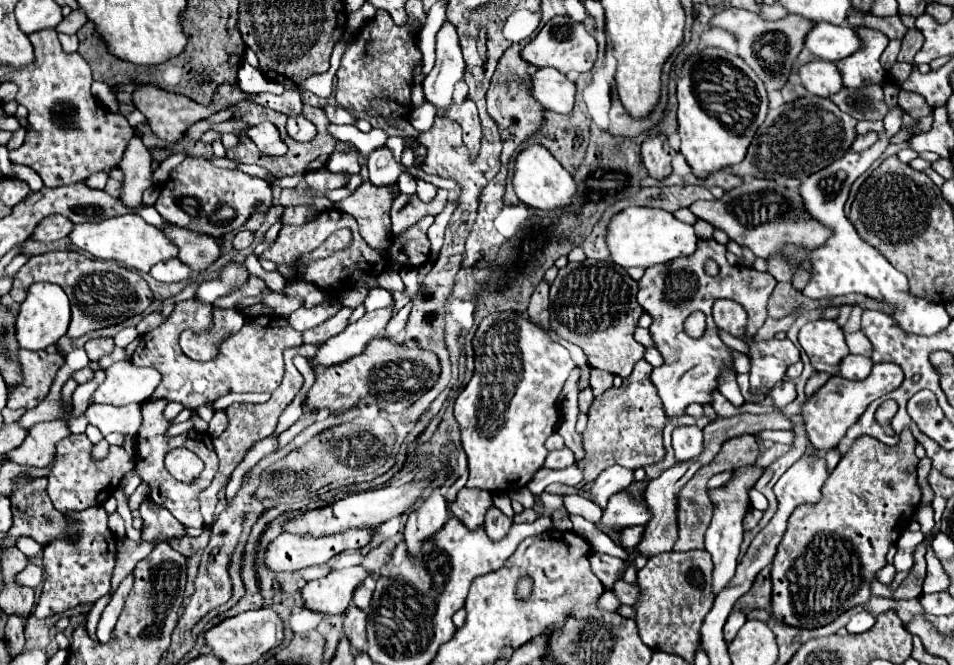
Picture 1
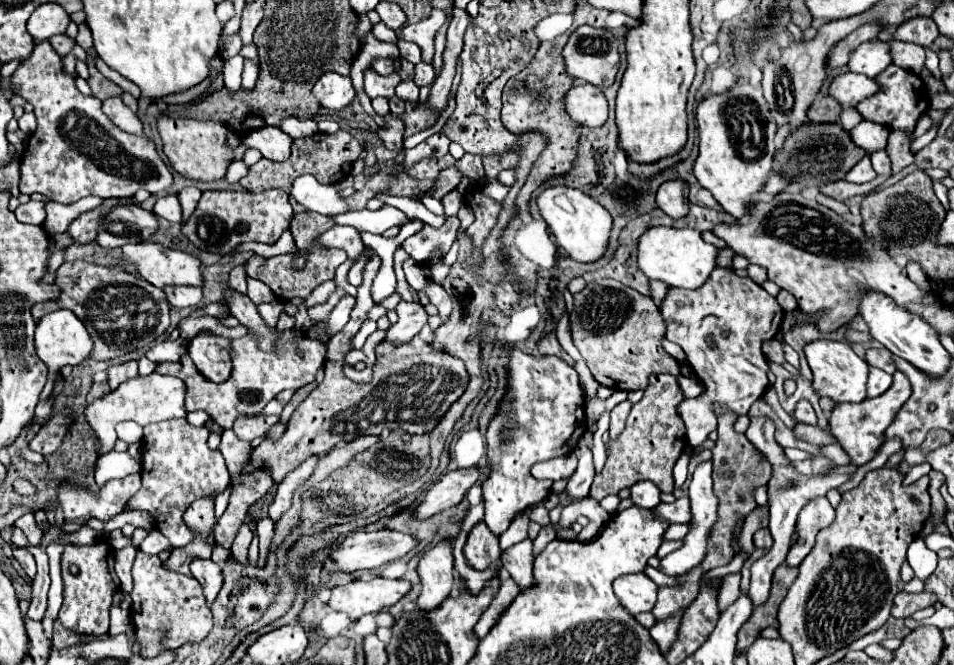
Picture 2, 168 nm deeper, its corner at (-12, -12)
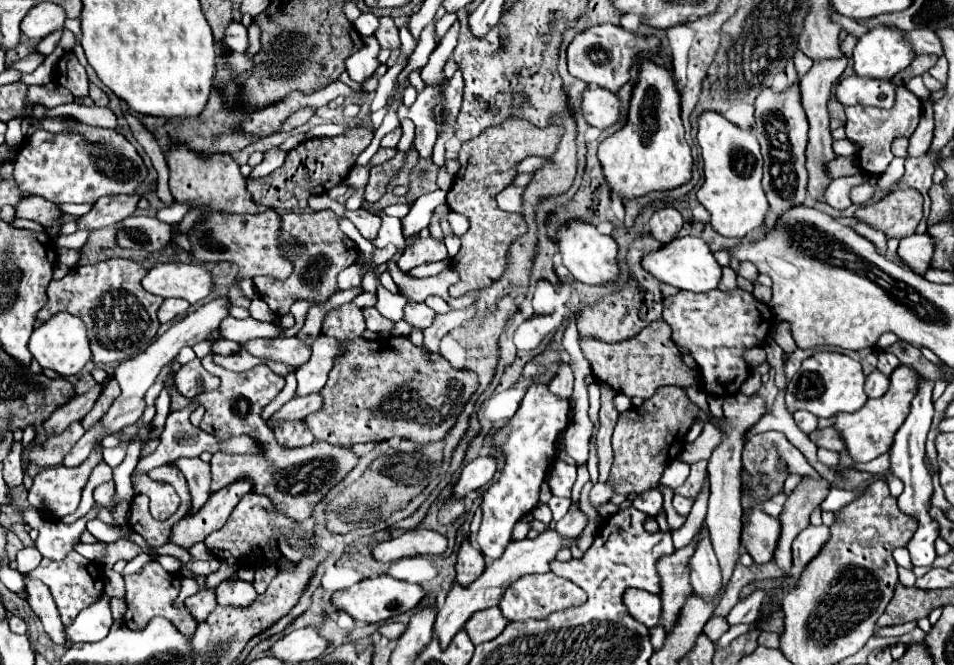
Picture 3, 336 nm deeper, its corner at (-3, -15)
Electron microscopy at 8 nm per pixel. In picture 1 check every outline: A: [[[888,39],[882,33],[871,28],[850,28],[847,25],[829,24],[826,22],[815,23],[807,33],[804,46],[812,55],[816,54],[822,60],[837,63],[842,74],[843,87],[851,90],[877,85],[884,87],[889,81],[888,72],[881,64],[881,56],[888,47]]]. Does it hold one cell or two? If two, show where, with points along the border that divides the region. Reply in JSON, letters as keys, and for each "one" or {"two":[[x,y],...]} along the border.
{"A":{"two":[[855,29],[862,40],[863,45],[861,49],[855,54],[839,59],[837,62]]}}

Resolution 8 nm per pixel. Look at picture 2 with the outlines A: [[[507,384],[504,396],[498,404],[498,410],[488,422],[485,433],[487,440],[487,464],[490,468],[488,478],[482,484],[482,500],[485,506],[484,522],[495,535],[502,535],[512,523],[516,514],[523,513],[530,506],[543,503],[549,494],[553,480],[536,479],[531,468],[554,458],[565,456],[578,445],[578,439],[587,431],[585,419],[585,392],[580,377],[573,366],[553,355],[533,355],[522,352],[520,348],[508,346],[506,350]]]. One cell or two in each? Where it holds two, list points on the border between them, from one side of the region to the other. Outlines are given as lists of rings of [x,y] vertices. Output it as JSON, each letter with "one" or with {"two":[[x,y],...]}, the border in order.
{"A":"one"}

